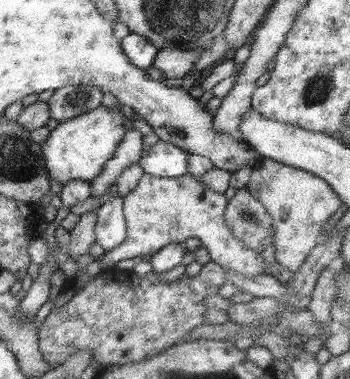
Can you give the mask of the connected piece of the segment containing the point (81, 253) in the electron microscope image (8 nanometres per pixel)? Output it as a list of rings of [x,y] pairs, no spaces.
[[[96,210],[84,213],[71,230],[67,253],[73,260],[89,255],[92,244],[97,243],[97,220],[98,215]]]

